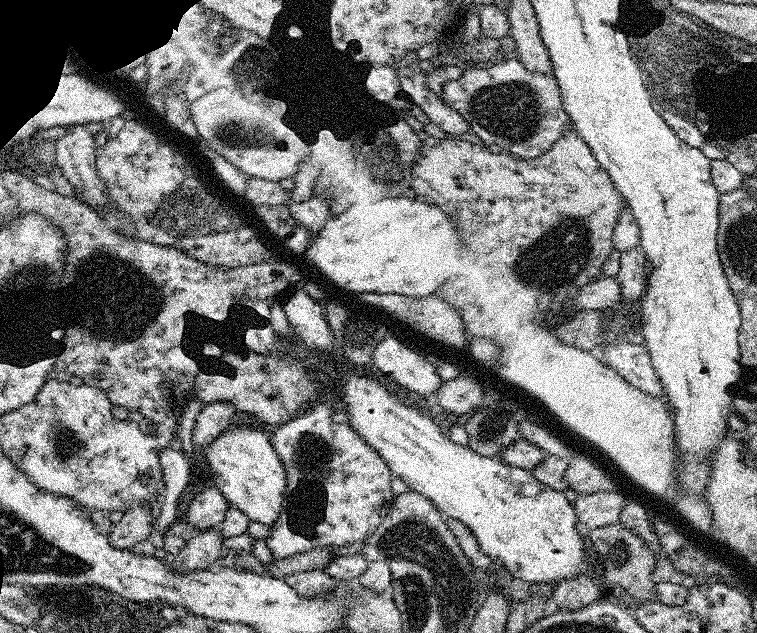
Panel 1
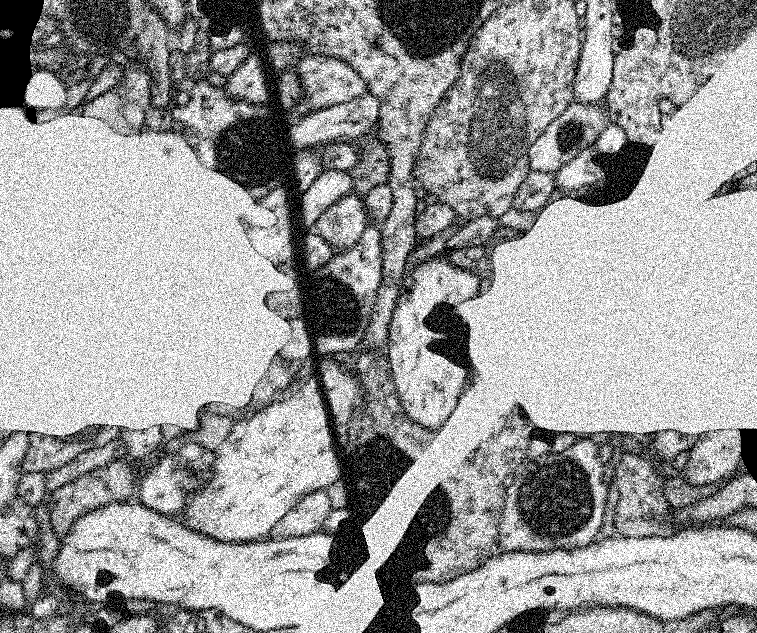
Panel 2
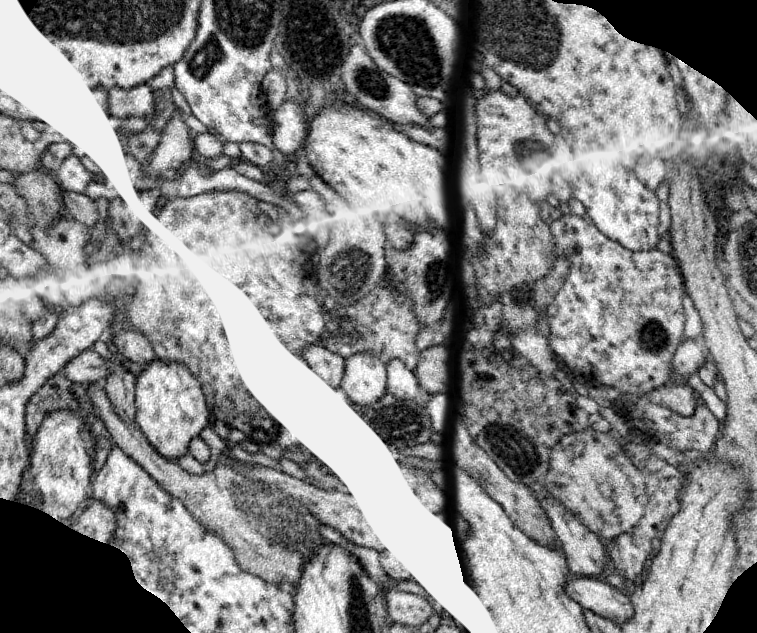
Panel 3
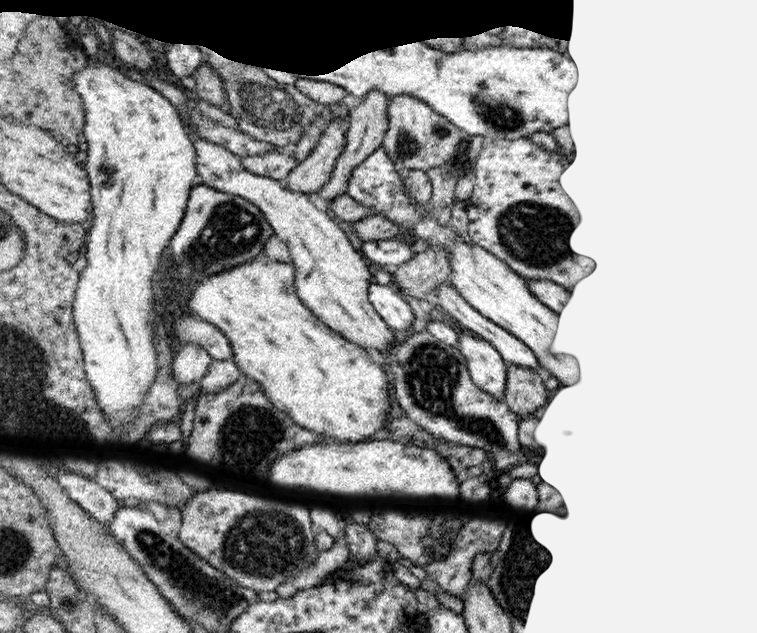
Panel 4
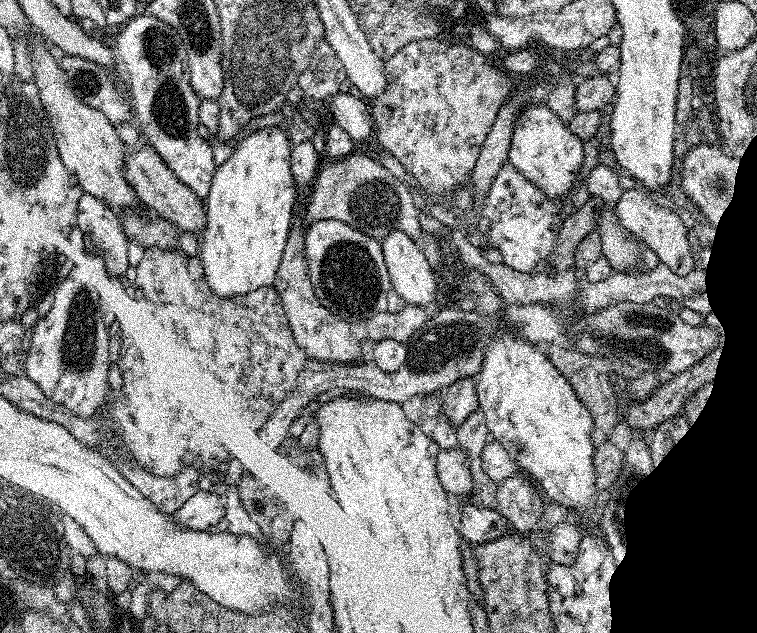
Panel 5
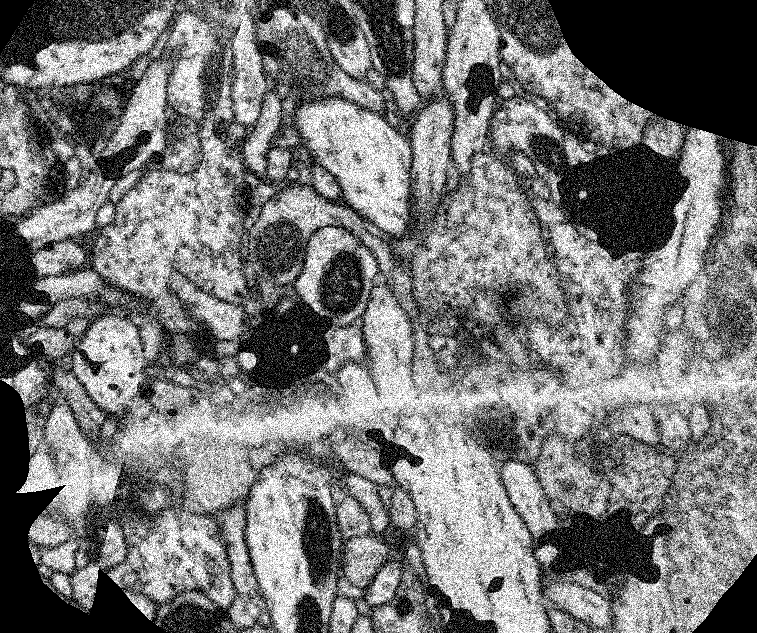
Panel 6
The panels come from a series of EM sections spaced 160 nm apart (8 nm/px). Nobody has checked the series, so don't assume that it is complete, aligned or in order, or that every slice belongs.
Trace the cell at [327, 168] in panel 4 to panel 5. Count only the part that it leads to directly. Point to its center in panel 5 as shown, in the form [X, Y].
[452, 465]

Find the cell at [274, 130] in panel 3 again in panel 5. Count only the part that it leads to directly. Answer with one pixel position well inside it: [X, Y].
[348, 110]

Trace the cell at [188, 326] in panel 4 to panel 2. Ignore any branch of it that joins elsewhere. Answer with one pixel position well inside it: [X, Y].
[307, 515]

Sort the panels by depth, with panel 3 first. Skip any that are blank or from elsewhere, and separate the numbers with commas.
3, 6, 5, 1, 2, 4

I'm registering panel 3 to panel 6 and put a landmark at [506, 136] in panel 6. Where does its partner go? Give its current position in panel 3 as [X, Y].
[501, 152]

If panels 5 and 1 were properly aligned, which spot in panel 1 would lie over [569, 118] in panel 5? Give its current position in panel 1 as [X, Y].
[238, 514]

